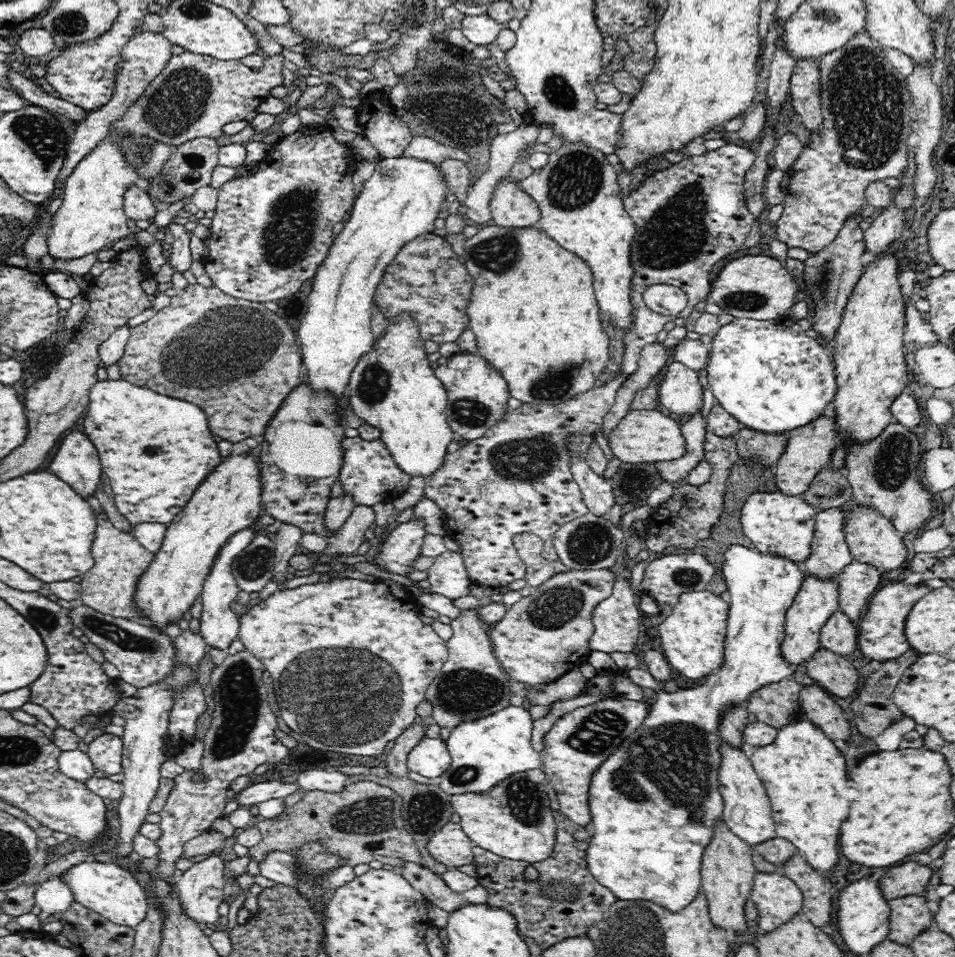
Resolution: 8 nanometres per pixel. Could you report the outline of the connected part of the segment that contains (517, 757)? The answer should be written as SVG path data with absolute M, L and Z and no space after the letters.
M510 705L494 714L462 721L446 741L451 763L438 778L437 785L451 795L465 792L486 792L507 776L542 768L542 755L532 749L532 716L524 705Z

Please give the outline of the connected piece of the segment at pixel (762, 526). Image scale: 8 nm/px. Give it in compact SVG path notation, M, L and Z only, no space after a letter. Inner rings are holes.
M780 490L755 492L746 499L741 508L741 528L758 551L803 564L811 551L817 511L798 495L785 494Z

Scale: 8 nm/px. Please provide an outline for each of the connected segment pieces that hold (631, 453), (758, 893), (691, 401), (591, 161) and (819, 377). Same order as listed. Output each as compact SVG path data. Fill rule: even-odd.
M631 410L614 432L607 434L612 453L616 459L630 464L658 463L678 460L686 454L685 438L676 420L664 416L658 410Z
M779 871L756 872L750 899L758 908L758 925L764 934L780 928L803 910L800 888Z
M673 361L659 382L659 404L678 416L696 415L704 404L704 392L695 370Z
M582 141L566 143L549 154L549 161L543 168L534 169L520 184L538 205L541 217L536 225L560 247L582 257L590 265L601 320L608 319L614 327L627 333L633 325L630 245L637 228L624 208L622 188L616 179L618 174L606 155Z
M786 314L772 320L735 318L713 336L706 366L707 378L716 403L738 420L741 428L764 433L787 433L806 426L831 409L837 392L830 352L806 335L806 331Z

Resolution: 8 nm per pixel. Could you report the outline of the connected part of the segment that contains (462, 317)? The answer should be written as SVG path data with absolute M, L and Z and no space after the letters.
M425 233L403 245L399 254L386 267L374 294L374 305L379 307L387 320L402 313L410 313L423 340L433 340L441 345L445 342L457 342L462 331L469 328L467 308L472 289L472 275L467 271L465 264L458 260L458 255L452 251L450 243L434 233Z

